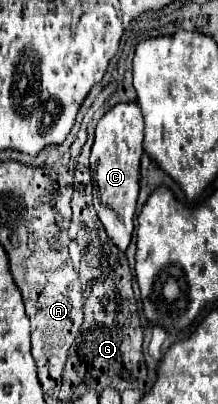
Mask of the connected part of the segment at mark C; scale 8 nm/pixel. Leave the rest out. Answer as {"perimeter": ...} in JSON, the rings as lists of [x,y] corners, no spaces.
{"perimeter":[[[119,103],[113,109],[109,109],[101,121],[97,123],[95,131],[95,143],[91,151],[91,183],[93,183],[93,207],[109,235],[109,239],[125,251],[131,243],[133,235],[133,219],[135,219],[135,205],[137,205],[137,193],[139,193],[139,177],[141,177],[141,167],[139,159],[143,155],[143,115],[141,109],[135,103]]]}

